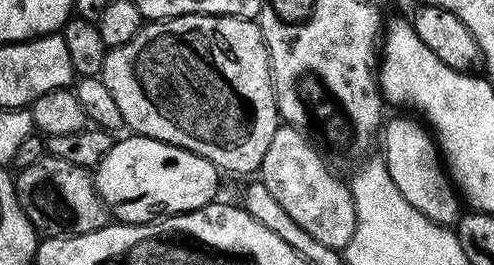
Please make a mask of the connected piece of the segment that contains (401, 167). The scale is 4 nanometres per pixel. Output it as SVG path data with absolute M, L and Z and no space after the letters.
M400 115L404 116L396 116L392 121L389 119L382 128L382 159L390 170L390 178L394 178L394 186L398 186L402 198L406 198L414 210L426 214L426 218L436 224L455 225L462 215L462 200L442 163L433 133L419 119L411 120L408 117L411 115Z

